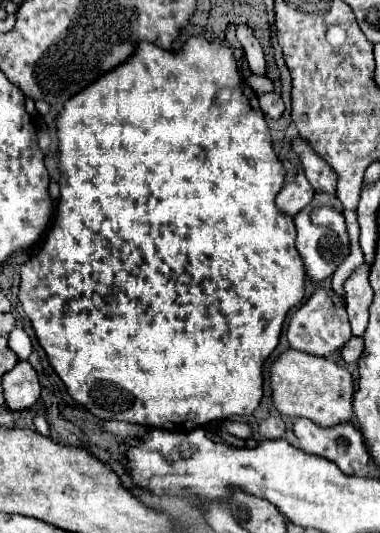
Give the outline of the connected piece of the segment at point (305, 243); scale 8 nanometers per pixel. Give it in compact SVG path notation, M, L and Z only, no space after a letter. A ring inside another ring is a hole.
M315 194L313 202L295 216L295 228L297 228L295 248L303 260L305 276L311 284L321 286L323 280L335 274L337 266L345 258L345 252L349 252L349 238L347 238L339 200L329 194Z

